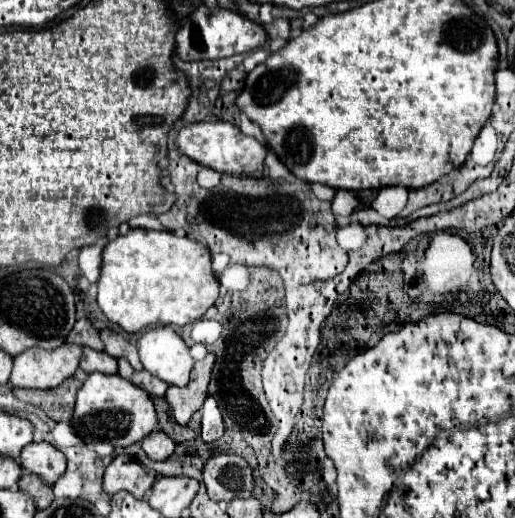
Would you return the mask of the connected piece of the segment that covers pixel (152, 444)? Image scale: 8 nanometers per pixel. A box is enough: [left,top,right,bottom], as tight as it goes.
[143,430,175,460]

